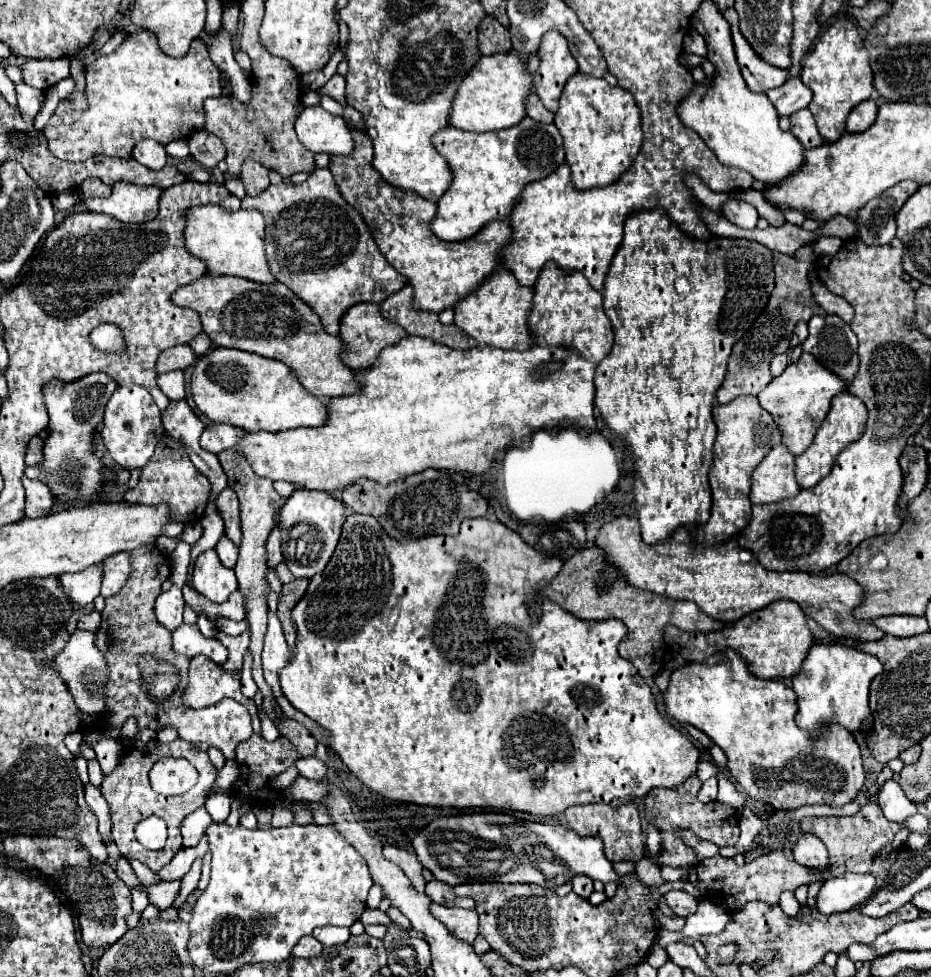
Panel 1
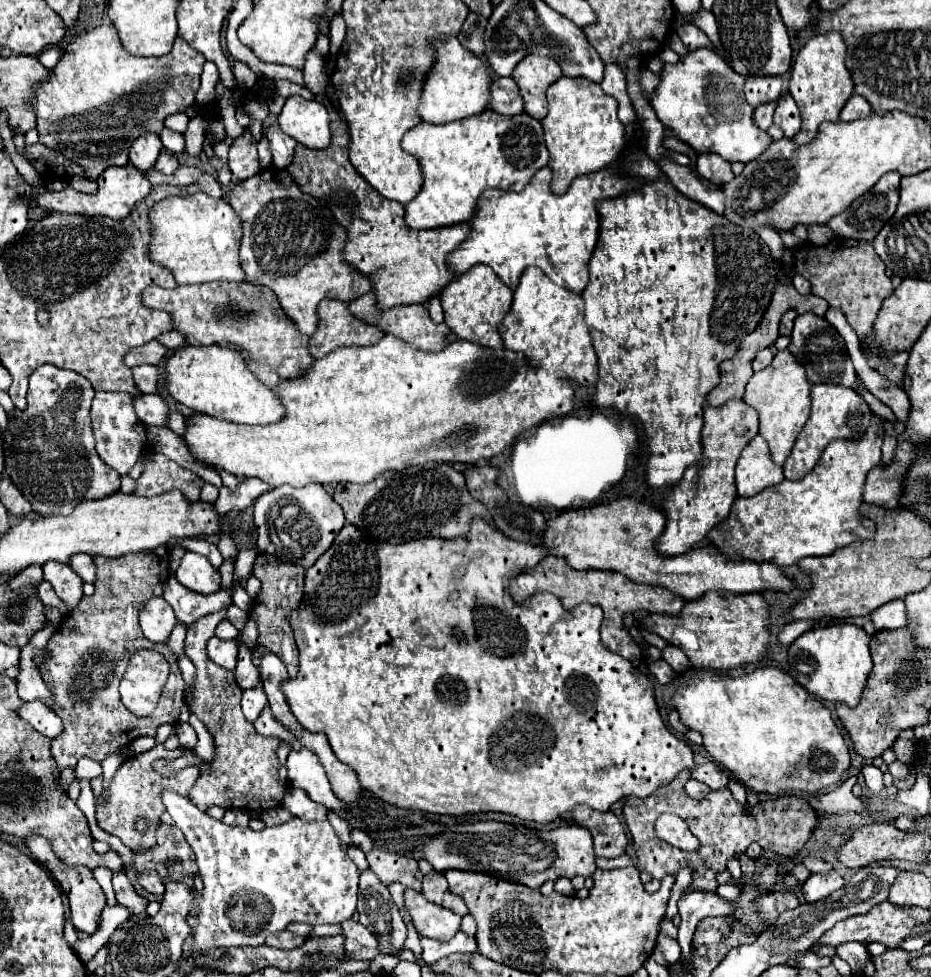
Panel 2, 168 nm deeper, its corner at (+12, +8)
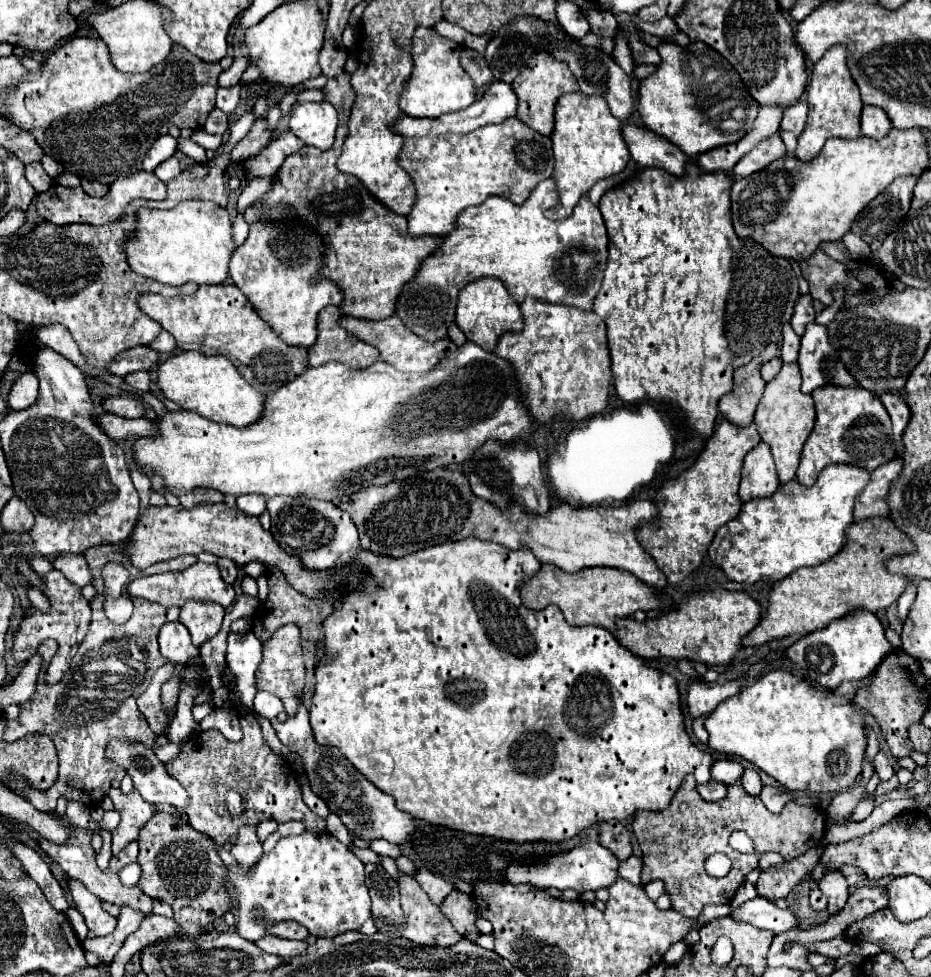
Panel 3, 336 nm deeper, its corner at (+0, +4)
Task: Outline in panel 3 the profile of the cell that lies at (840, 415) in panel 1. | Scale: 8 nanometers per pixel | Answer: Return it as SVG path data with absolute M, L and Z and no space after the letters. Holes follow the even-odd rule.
M824 386L812 392L816 404L816 426L808 436L802 452L802 460L796 472L796 480L804 486L812 486L822 468L828 464L858 464L868 470L878 468L880 464L896 456L896 448L890 448L892 424L886 408L880 398L864 388L842 388L842 386Z

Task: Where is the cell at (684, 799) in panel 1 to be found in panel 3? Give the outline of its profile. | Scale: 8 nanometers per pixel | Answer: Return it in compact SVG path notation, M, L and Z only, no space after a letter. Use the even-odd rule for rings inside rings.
M686 776L670 806L658 812L638 810L632 830L644 852L642 880L662 880L672 898L672 908L684 912L686 918L698 918L700 910L708 904L730 904L744 876L756 868L760 854L778 852L784 860L794 860L808 848L820 844L826 830L826 816L822 810L798 802L788 802L780 814L772 814L762 800L750 796L742 784L732 784L724 800L706 802L696 792L694 776ZM734 830L742 830L754 840L752 854L730 848L728 838ZM714 852L724 852L732 860L732 870L724 878L712 878L704 870L704 860Z

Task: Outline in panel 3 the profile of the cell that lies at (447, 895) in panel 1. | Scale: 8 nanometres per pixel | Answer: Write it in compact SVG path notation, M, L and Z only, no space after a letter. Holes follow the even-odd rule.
M454 890L444 898L440 908L448 916L448 920L452 920L452 924L456 926L456 930L464 938L474 940L474 938L480 936L480 932L474 924L476 922L476 902L472 900L470 894Z

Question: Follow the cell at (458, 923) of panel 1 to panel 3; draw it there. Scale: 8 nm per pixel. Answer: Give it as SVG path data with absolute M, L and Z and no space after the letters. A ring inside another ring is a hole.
M402 874L398 886L402 908L408 920L402 932L404 938L414 944L428 946L454 946L458 940L462 940L442 910L428 900L428 894L420 888L414 876Z

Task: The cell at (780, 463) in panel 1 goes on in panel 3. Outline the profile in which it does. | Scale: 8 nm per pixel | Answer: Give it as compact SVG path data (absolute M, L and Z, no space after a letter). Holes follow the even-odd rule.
M760 442L746 454L740 482L740 498L744 502L754 498L768 498L780 486L770 446Z

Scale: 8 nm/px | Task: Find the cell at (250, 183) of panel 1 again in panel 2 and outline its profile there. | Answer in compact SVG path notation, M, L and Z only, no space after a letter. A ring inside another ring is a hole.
M248 130L232 142L228 164L230 164L232 174L238 180L246 180L246 178L260 172L258 154L256 154L256 140Z

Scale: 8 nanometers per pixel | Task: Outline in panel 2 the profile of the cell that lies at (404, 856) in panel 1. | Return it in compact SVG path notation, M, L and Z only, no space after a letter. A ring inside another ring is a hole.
M374 848L366 854L366 860L370 864L370 870L388 886L392 882L400 882L406 888L420 890L424 874L418 868L418 862L408 856L390 854L386 850Z

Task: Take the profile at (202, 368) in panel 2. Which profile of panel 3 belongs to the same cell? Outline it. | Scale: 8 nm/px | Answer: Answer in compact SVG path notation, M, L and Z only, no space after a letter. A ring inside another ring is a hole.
M200 352L172 356L158 368L158 386L168 400L174 400L184 410L196 412L212 422L250 426L264 416L264 394L252 388L226 356L204 356Z

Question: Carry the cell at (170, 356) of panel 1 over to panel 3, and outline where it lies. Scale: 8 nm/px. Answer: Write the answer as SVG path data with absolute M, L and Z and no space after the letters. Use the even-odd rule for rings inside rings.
M136 346L112 360L110 372L124 378L136 370L150 370L160 360L160 352L150 346Z

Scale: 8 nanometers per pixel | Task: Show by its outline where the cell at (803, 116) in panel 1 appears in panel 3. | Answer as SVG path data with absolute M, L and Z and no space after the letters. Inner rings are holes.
M802 98L802 100L798 100L798 104L792 104L784 110L784 118L782 118L780 128L790 130L796 136L800 136L806 128L806 116L808 116L808 102Z

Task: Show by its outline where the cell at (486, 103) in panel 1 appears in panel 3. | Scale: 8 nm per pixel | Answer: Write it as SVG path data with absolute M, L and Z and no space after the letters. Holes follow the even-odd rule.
M418 28L412 46L414 70L408 88L400 100L400 108L412 118L440 118L442 114L462 110L476 100L476 86L470 74L462 68L458 60L458 44L448 46L448 38L440 36L432 28Z

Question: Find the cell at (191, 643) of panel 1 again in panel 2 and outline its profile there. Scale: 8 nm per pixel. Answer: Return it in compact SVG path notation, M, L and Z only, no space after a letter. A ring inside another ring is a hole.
M210 638L208 640L208 656L220 664L222 668L234 672L236 668L236 662L238 662L238 638L232 638L232 640L220 640L220 638Z

